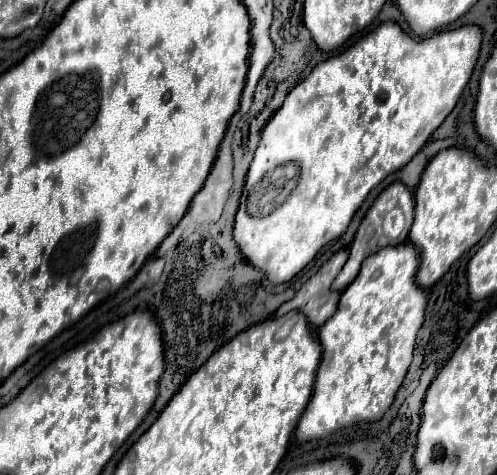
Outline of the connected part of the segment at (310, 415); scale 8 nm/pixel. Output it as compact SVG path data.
M411 243L385 247L365 259L365 265L361 267L361 273L353 281L353 285L349 285L341 293L337 311L319 329L323 357L317 369L313 397L295 429L295 439L299 443L327 437L337 429L349 427L359 421L379 421L385 415L385 411L391 407L395 393L401 387L403 377L409 369L415 347L415 335L423 325L423 315L427 305L427 293L415 283L417 265L419 265L419 253Z

